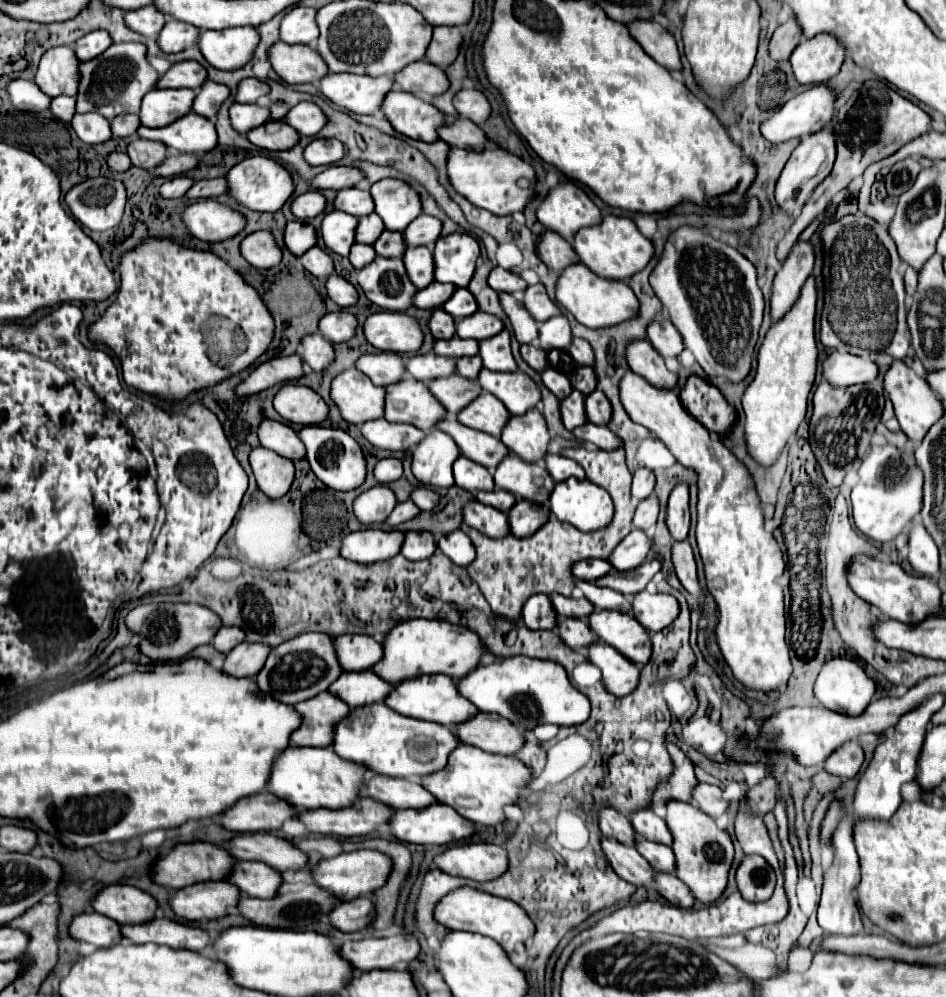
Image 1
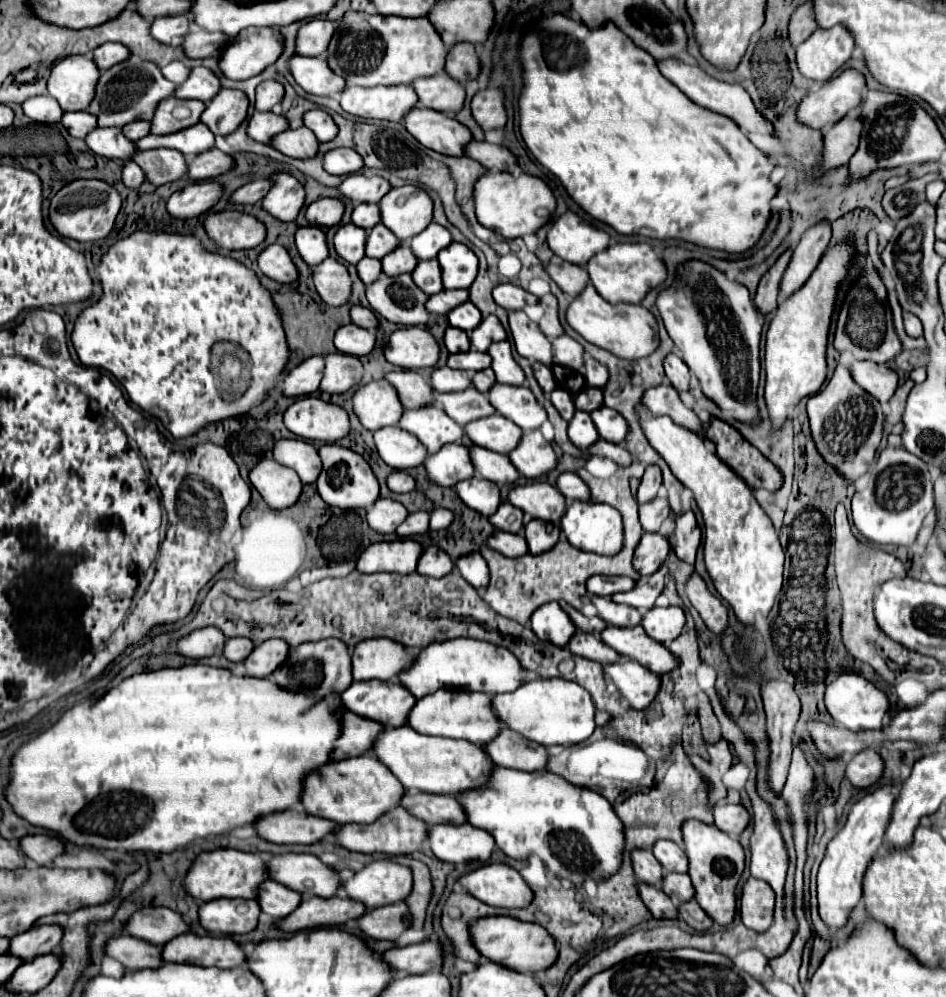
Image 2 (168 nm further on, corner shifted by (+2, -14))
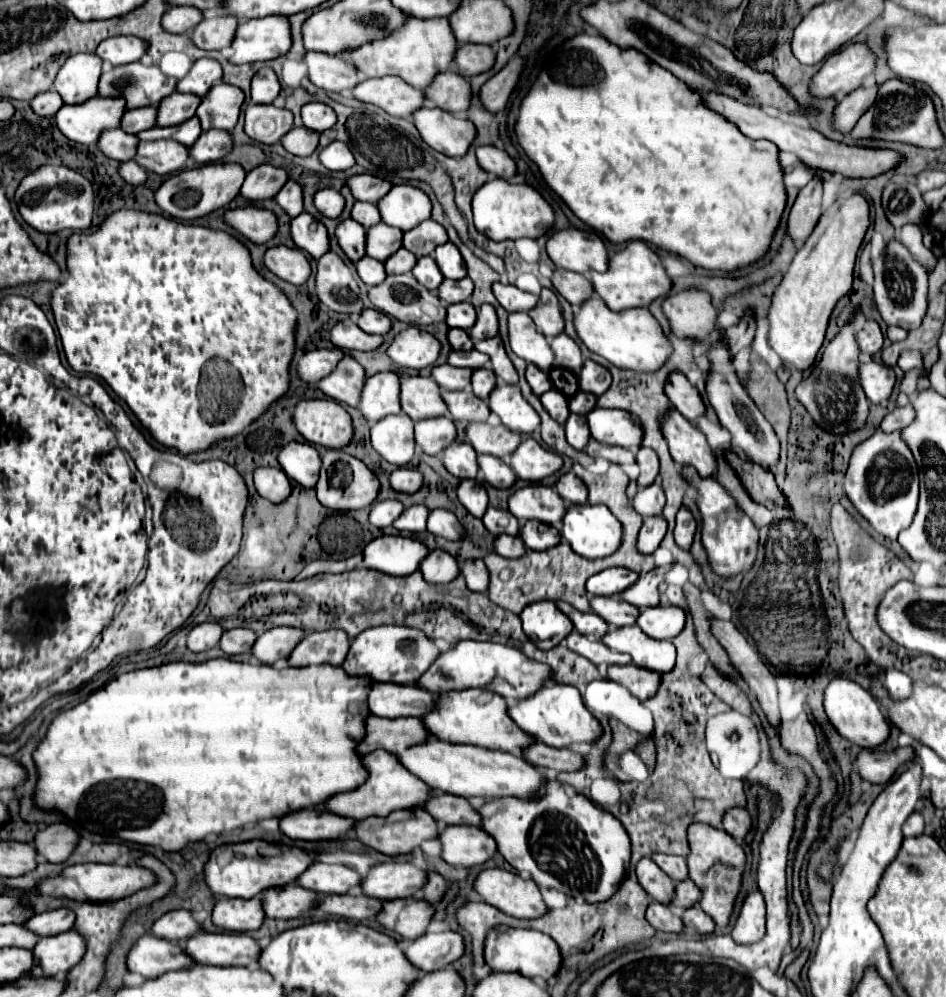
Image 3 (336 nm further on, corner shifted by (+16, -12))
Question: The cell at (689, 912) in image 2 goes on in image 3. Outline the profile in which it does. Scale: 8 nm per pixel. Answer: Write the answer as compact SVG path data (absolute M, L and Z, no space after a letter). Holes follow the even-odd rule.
M692 907L684 913L684 925L686 929L700 935L710 935L716 929L716 923L712 921L712 917L708 917L700 907Z

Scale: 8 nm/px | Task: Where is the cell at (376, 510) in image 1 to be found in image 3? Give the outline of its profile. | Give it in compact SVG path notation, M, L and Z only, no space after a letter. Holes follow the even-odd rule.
M396 499L374 503L372 511L370 511L370 523L380 527L380 529L388 527L388 525L392 525L400 517L402 511L404 511L404 505L400 501L396 501Z

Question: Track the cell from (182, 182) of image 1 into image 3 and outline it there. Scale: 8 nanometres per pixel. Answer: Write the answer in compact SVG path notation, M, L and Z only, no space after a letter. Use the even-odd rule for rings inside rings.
M238 163L198 165L194 169L186 169L168 177L156 191L156 203L166 215L174 219L184 219L184 221L198 219L228 205L240 193L244 177L246 177L246 171Z

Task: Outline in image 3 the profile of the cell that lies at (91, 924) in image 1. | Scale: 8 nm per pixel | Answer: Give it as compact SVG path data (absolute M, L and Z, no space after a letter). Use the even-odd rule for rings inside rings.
M154 935L140 937L128 953L128 969L148 979L156 979L168 971L180 971L194 965L196 963L192 963L192 957L182 945Z

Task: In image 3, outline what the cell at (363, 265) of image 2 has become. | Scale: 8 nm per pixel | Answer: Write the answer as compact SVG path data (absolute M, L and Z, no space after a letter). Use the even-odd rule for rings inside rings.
M362 257L358 263L356 263L356 269L358 269L358 275L360 279L374 287L374 285L380 285L384 279L386 279L386 269L384 269L384 263L372 259L372 257Z

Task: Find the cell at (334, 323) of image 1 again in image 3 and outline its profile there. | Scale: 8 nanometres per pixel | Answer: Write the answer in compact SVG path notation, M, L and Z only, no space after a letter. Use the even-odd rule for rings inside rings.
M344 319L332 329L332 343L342 351L374 351L384 343L384 337L364 333L352 319Z

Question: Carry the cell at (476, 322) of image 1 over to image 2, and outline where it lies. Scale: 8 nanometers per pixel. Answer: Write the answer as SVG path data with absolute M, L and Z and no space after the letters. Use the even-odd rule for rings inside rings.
M488 315L486 319L482 319L482 323L468 333L470 337L470 347L476 351L488 351L488 347L498 341L498 339L506 339L506 331L502 327L502 323L498 321L496 315Z

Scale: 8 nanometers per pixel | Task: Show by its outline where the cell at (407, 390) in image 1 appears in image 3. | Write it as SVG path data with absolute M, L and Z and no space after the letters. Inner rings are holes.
M450 417L424 419L416 423L416 443L426 455L440 455L456 441L456 427Z

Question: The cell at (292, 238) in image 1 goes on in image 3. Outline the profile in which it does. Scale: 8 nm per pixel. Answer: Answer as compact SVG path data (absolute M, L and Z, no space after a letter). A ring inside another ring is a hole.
M300 213L296 219L292 219L292 239L314 259L330 251L330 237L326 227L310 213Z

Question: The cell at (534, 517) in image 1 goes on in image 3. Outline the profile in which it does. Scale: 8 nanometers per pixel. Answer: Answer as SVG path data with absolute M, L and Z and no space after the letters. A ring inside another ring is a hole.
M528 521L522 529L522 535L524 535L524 543L528 549L534 549L534 551L544 551L544 549L550 549L554 545L558 545L562 541L562 535L556 527L552 525L544 525L540 521Z

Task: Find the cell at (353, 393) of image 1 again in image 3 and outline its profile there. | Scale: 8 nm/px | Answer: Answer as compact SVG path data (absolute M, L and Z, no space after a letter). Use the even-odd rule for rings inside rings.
M376 373L366 379L360 413L370 421L380 421L392 413L400 413L400 377L398 373Z

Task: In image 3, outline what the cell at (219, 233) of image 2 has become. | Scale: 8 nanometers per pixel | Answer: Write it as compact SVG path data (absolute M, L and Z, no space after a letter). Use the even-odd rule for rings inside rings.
M240 207L234 211L226 211L226 223L238 229L254 243L270 241L278 231L278 217L274 211L258 209L258 207Z

